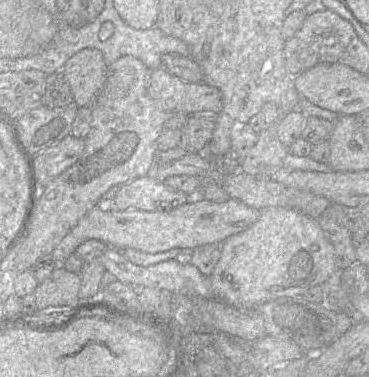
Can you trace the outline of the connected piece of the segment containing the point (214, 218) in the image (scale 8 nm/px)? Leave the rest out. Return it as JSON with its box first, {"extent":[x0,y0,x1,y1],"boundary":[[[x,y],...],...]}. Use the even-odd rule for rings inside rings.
{"extent":[51,196,260,265],"boundary":[[[195,196],[186,204],[170,211],[153,212],[138,209],[118,211],[111,206],[96,206],[62,239],[51,256],[59,265],[63,265],[77,247],[89,239],[101,241],[120,251],[133,248],[156,254],[175,248],[194,250],[207,244],[222,243],[232,235],[249,228],[259,216],[260,210],[233,198],[216,203]]]}

